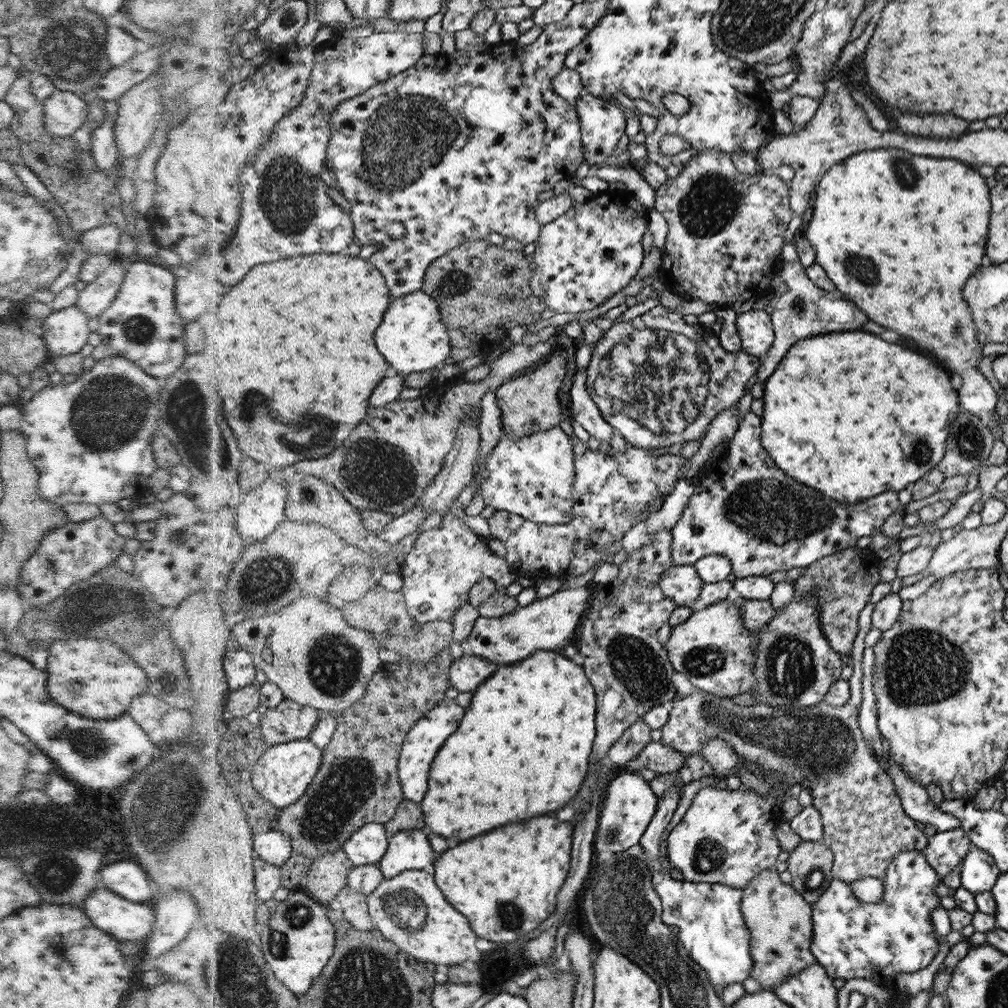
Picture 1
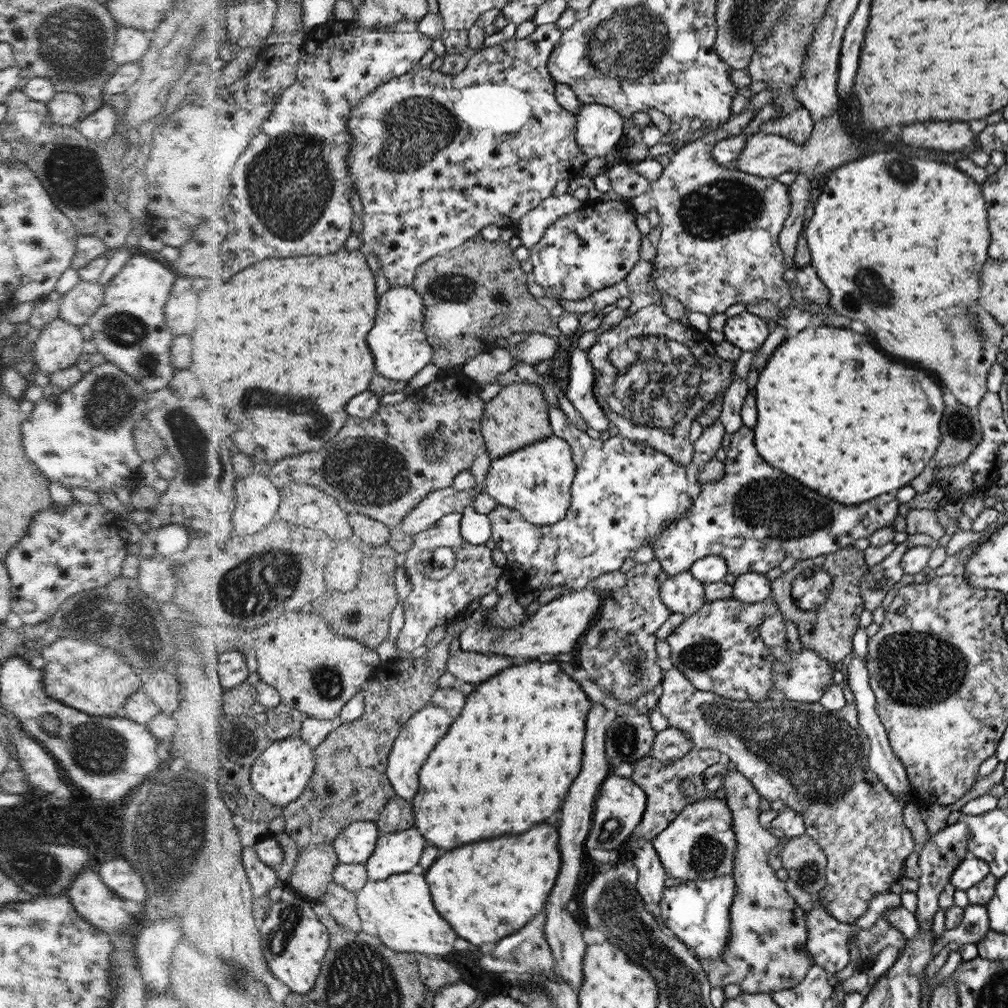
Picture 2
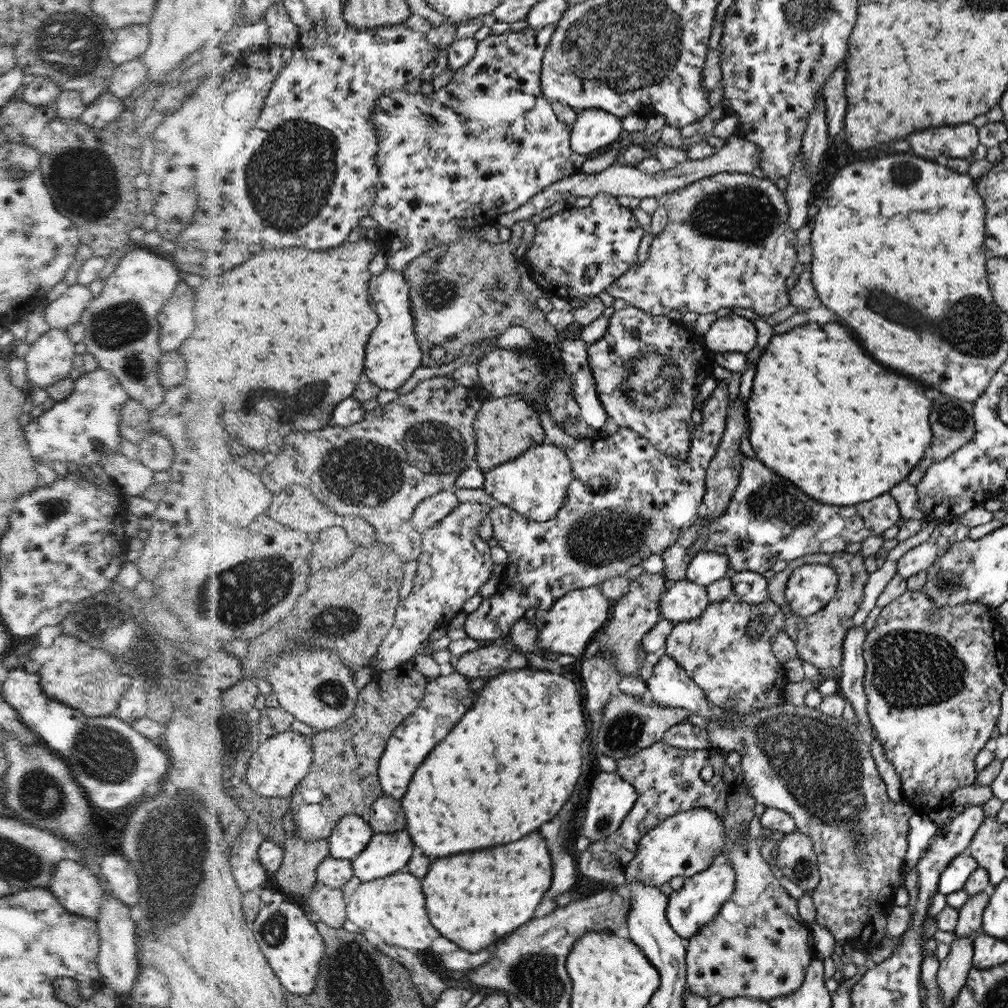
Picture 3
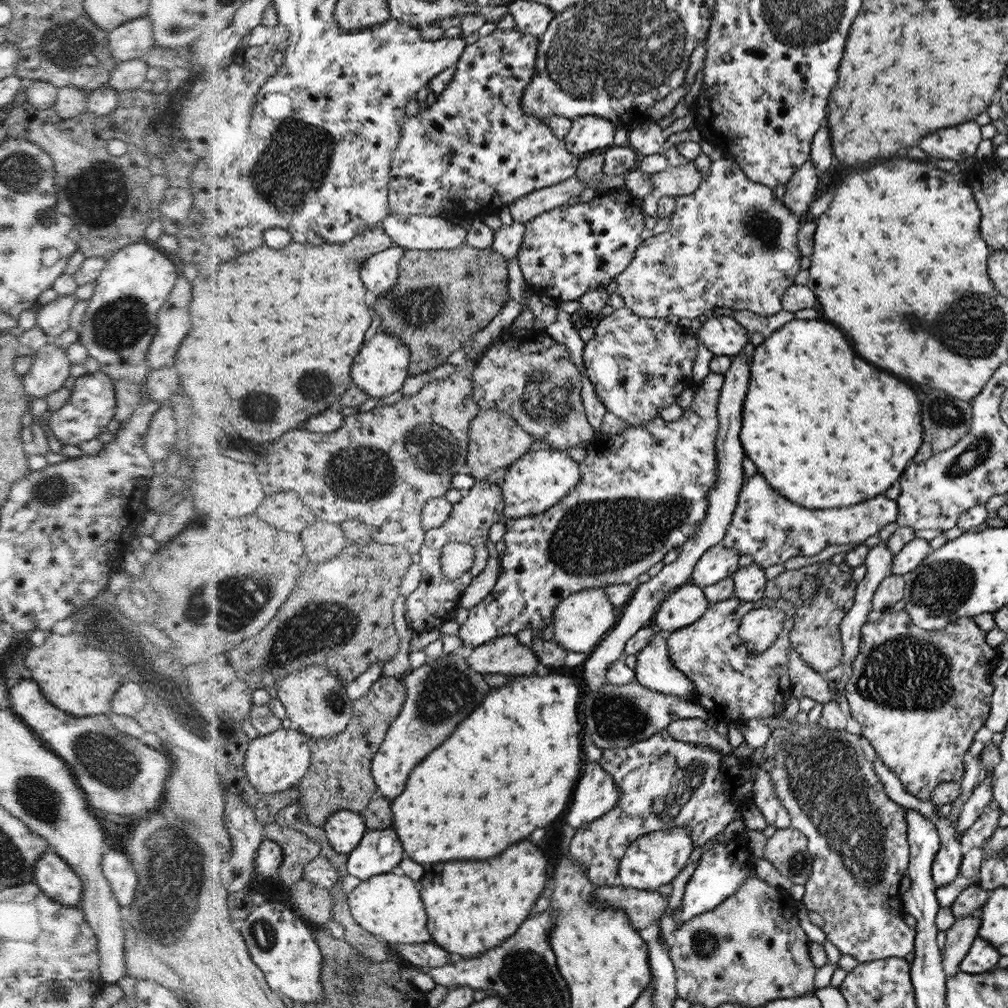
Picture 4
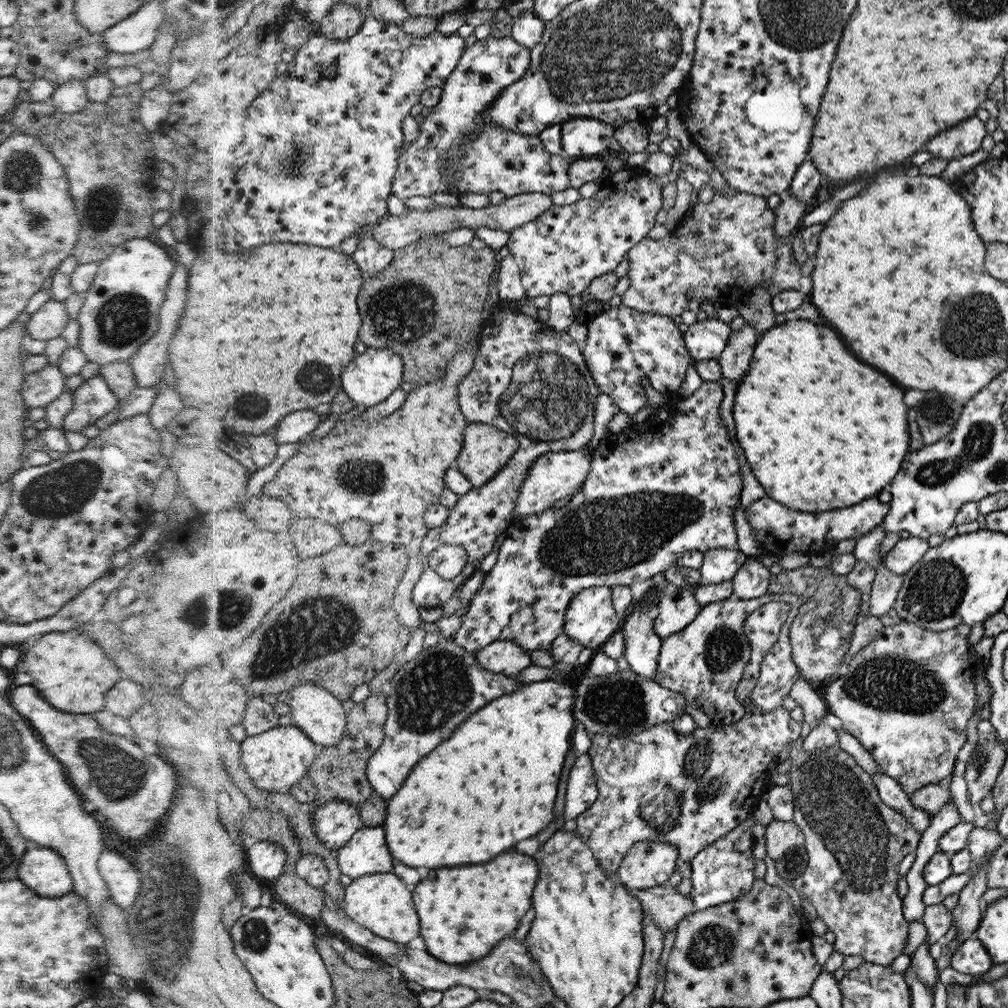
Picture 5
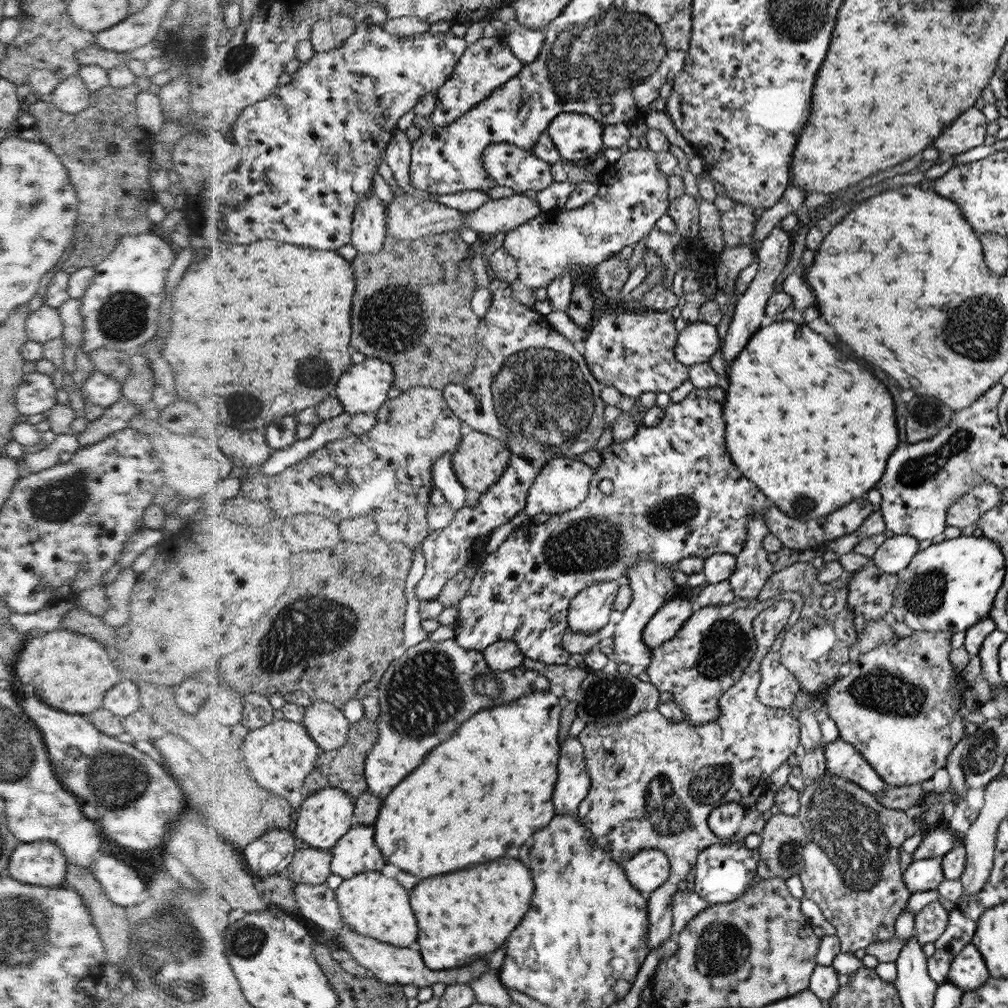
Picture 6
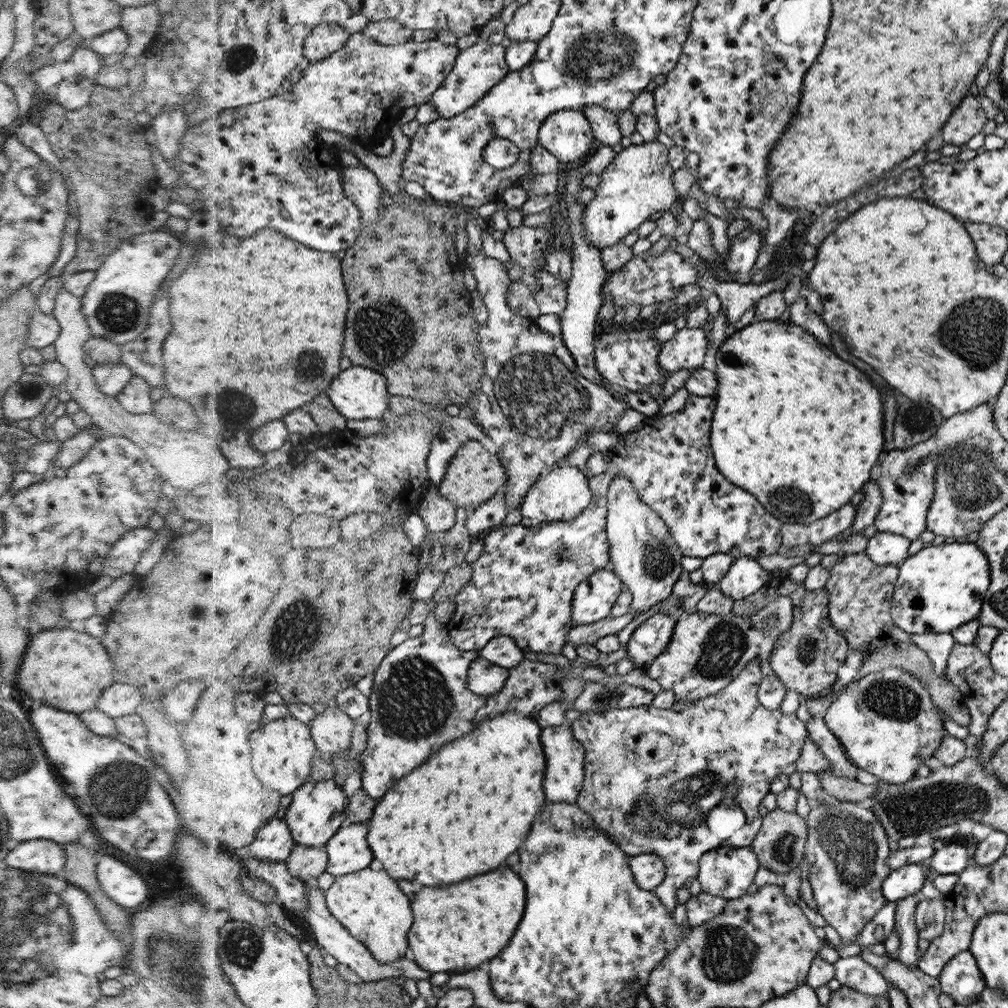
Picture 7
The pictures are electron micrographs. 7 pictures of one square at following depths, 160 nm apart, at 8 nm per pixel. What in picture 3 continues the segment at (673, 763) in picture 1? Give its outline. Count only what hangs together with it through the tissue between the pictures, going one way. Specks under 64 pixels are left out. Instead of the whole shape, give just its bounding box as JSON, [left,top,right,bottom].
[664,722,712,750]

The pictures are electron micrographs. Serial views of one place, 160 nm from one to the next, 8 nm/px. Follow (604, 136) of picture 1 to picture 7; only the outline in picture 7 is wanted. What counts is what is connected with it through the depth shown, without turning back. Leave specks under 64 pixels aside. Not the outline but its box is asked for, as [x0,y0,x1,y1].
[538,110,594,165]

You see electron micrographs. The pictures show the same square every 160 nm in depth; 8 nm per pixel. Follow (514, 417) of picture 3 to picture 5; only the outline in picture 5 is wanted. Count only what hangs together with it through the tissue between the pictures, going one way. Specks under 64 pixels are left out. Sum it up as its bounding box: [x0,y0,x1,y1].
[455,422,519,487]

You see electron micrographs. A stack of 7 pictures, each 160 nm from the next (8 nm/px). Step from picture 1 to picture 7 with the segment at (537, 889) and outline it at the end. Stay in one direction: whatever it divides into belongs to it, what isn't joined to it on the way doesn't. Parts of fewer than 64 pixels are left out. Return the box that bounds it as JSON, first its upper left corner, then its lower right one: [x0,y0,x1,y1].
[412,868,526,974]

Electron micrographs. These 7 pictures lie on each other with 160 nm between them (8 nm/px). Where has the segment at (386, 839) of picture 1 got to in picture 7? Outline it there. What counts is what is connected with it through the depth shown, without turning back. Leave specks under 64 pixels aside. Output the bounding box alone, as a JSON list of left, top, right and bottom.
[283,779,351,848]

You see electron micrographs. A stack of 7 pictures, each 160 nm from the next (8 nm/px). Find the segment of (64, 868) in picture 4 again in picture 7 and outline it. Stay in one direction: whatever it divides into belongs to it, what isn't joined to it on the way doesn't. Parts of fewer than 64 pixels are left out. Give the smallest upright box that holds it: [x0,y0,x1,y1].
[4,839,65,876]

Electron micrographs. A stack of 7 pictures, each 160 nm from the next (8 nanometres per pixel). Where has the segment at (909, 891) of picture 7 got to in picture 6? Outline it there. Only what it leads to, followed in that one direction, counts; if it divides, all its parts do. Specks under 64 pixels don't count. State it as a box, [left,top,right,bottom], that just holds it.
[904,857,944,894]

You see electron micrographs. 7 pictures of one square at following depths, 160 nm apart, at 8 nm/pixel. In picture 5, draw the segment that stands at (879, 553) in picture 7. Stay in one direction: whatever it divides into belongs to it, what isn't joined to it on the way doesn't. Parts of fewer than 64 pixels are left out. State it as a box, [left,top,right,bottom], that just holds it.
[882,537,929,575]

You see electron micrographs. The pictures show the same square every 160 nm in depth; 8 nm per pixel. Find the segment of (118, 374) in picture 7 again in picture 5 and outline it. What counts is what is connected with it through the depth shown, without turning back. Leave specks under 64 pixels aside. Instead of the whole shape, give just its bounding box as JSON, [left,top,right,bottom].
[63,375,119,432]

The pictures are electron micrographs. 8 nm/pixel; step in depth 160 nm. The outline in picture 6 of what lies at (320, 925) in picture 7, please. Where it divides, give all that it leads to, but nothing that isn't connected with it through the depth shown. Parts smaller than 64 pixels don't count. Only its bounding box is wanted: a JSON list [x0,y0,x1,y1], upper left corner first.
[336,928,482,988]

